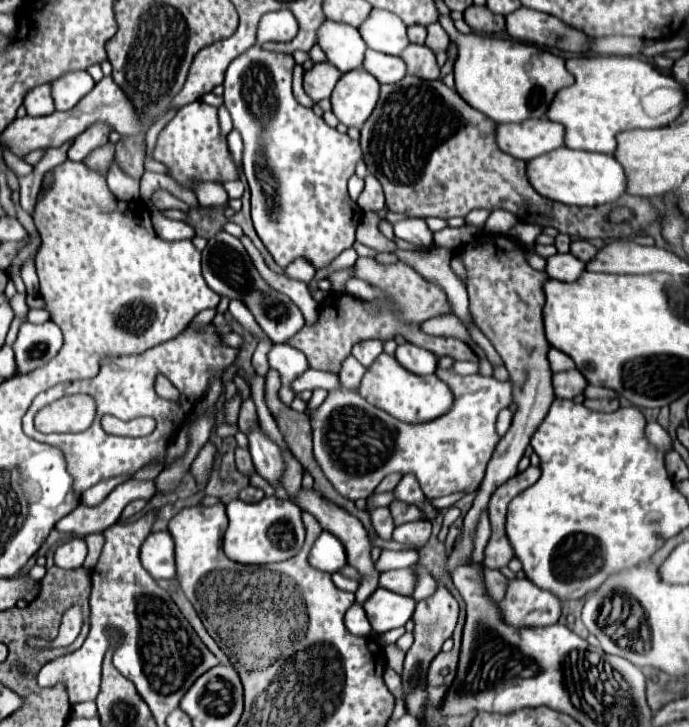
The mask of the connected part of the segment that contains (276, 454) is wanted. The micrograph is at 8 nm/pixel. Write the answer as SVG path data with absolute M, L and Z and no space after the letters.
M260 428L252 430L248 434L250 440L250 454L252 454L252 462L256 472L272 486L282 486L282 476L286 470L286 462L282 458L282 450L264 436L264 432Z

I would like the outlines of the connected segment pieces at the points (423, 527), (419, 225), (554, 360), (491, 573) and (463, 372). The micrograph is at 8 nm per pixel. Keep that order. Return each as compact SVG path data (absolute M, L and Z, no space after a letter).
M408 522L394 529L392 539L400 544L412 546L414 550L422 550L422 546L426 546L430 538L430 532L430 522Z
M408 218L408 220L402 220L402 222L396 222L394 224L394 234L410 244L416 244L416 246L426 246L430 248L434 244L434 234L432 230L426 226L426 222L422 218Z
M550 348L550 352L548 352L548 360L550 360L552 372L564 372L564 370L572 370L572 368L574 368L572 358L566 356L564 352L556 350L556 348Z
M482 566L482 576L484 576L484 584L486 584L486 594L494 600L502 600L506 594L508 580L498 570L490 570L486 566Z
M454 362L452 370L460 376L468 376L468 374L476 374L478 372L478 362Z

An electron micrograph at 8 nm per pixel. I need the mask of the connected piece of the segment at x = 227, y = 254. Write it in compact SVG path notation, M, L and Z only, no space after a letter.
M218 232L208 240L208 246L202 250L202 276L216 294L224 294L230 300L240 298L252 310L256 322L266 332L266 336L276 344L286 344L304 326L304 318L298 306L288 296L272 290L260 278L250 256L246 254L242 242L236 236Z

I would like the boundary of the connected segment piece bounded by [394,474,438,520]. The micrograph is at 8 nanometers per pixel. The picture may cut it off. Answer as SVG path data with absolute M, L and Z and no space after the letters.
M406 474L406 476L400 480L400 484L394 488L394 494L396 494L396 500L402 500L402 502L408 502L408 504L416 504L418 508L422 508L422 510L430 516L430 520L436 518L436 512L438 512L438 510L434 510L434 508L426 502L426 498L424 498L424 494L422 494L422 490L420 490L418 480L414 478L414 474Z

